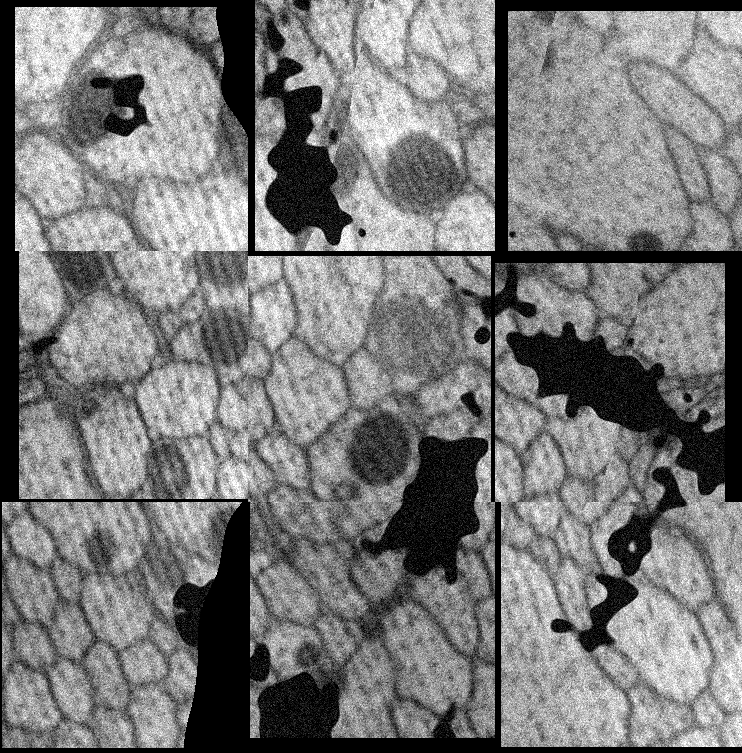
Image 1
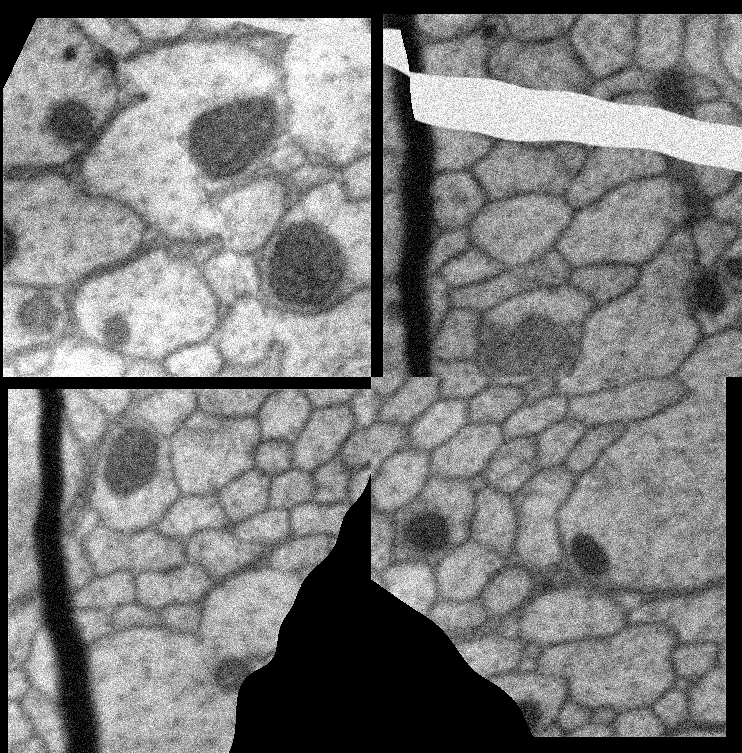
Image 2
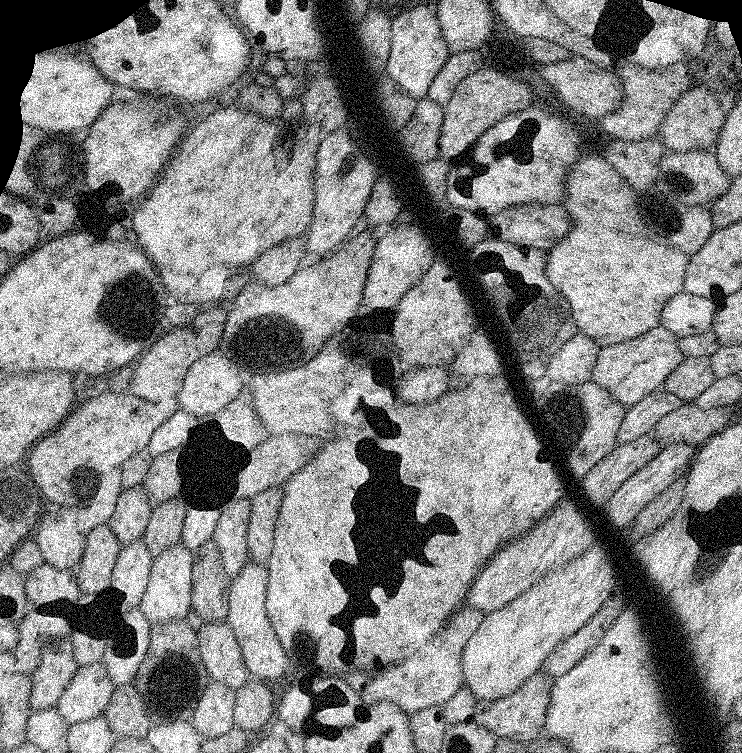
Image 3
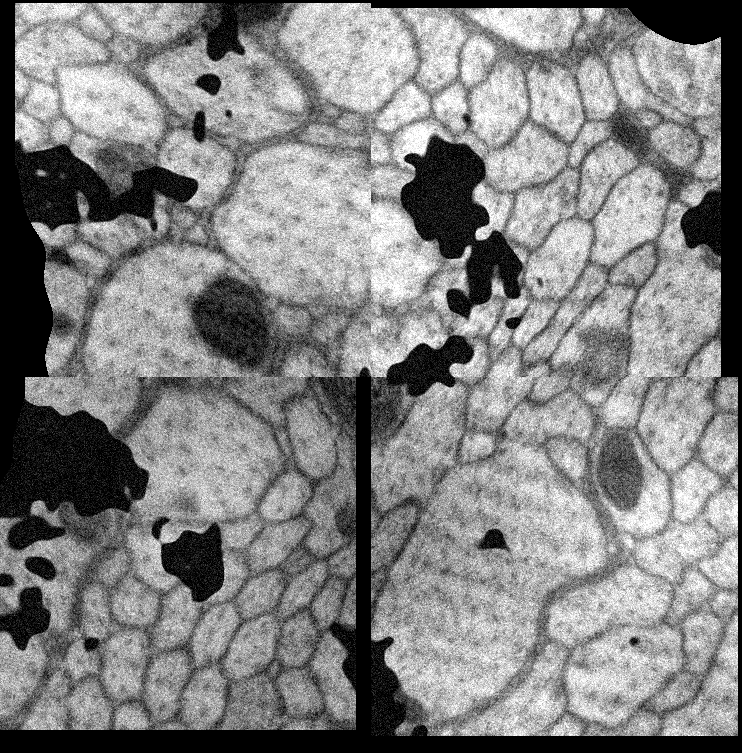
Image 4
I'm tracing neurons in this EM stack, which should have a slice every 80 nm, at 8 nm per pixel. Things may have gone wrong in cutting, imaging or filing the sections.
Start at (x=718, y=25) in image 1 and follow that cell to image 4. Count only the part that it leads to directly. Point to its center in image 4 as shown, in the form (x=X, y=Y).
(x=315, y=441)

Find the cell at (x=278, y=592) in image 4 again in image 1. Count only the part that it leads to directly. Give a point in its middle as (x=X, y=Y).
(x=31, y=645)

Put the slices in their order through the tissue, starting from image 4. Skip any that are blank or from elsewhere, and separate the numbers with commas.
4, 2, 3, 1

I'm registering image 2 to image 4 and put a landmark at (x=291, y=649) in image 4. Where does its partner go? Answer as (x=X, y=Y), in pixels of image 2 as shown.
(x=510, y=467)

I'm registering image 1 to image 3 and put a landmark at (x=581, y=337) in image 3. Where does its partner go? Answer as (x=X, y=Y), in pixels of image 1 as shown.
(x=360, y=352)

